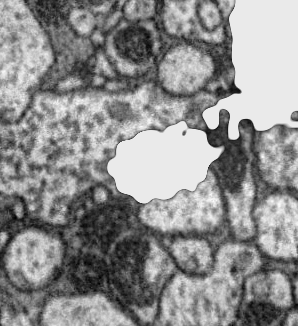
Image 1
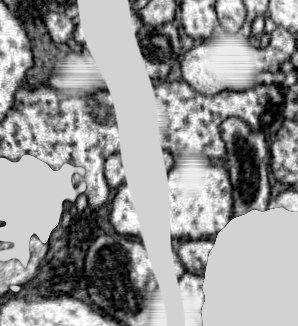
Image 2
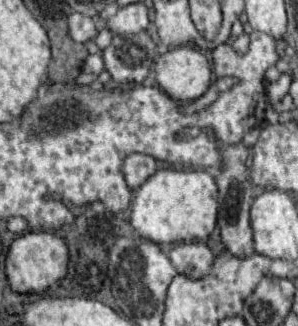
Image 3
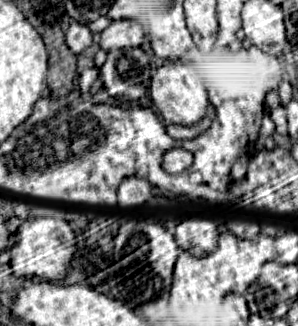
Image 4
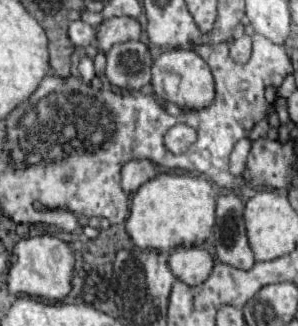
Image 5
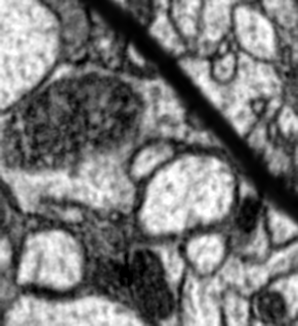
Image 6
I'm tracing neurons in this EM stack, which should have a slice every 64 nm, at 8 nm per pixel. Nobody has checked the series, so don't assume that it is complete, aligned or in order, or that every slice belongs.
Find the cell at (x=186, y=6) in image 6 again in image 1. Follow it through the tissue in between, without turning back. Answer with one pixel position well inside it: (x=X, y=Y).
(x=209, y=14)

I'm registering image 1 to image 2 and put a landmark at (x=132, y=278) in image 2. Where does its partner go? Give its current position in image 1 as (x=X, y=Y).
(x=146, y=277)

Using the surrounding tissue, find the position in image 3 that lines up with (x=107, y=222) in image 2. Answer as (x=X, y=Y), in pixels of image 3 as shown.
(x=130, y=220)

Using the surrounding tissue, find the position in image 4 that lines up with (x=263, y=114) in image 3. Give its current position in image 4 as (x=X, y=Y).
(x=259, y=133)

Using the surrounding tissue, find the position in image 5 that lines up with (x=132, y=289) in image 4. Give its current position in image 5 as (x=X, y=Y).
(x=129, y=305)

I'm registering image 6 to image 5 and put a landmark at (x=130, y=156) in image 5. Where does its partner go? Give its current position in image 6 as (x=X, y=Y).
(x=147, y=138)

